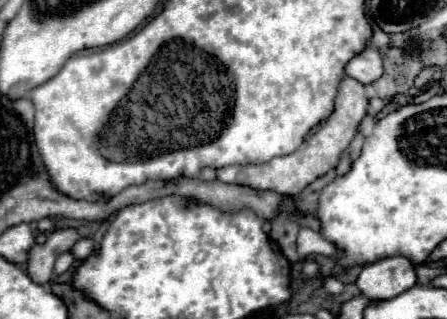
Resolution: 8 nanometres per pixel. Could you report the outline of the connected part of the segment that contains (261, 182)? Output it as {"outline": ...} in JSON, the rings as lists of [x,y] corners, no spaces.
{"outline":[[[345,76],[339,82],[337,96],[335,96],[335,108],[325,124],[319,126],[319,130],[305,140],[297,152],[273,158],[265,164],[249,164],[249,166],[225,166],[217,170],[217,178],[221,182],[235,182],[241,186],[251,186],[255,190],[273,190],[277,194],[299,194],[305,186],[309,186],[315,178],[323,176],[331,166],[337,166],[341,152],[349,146],[357,132],[357,124],[367,114],[367,96],[361,82],[355,82],[353,78]]]}

